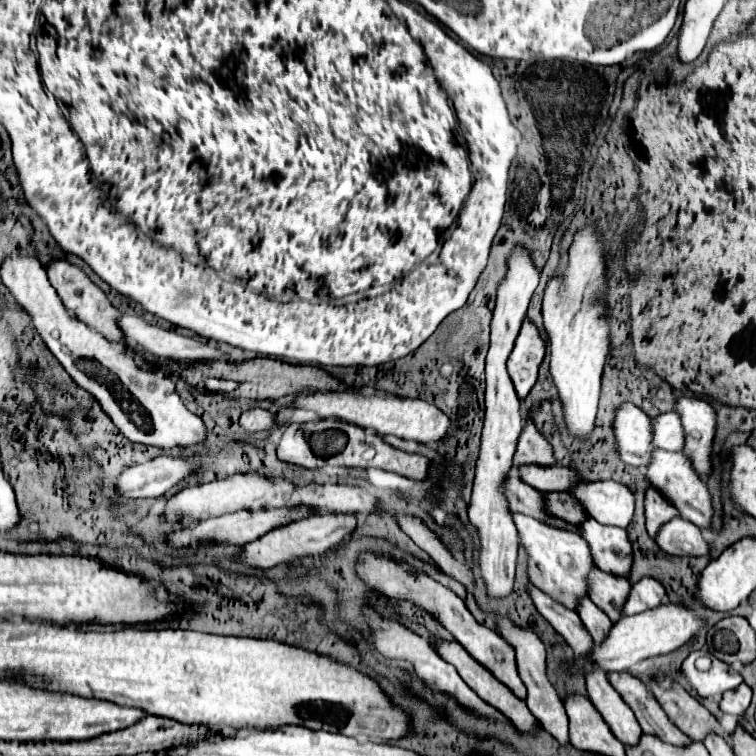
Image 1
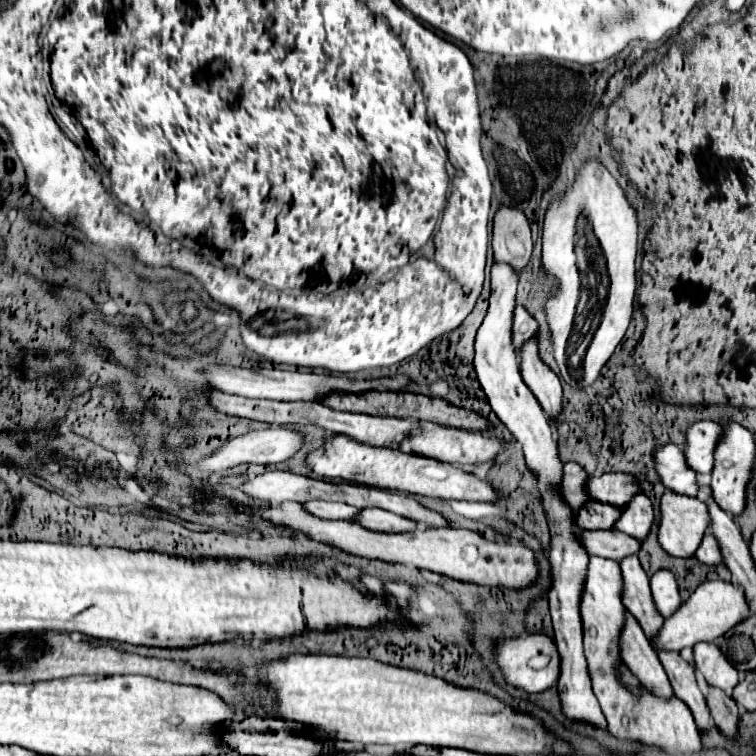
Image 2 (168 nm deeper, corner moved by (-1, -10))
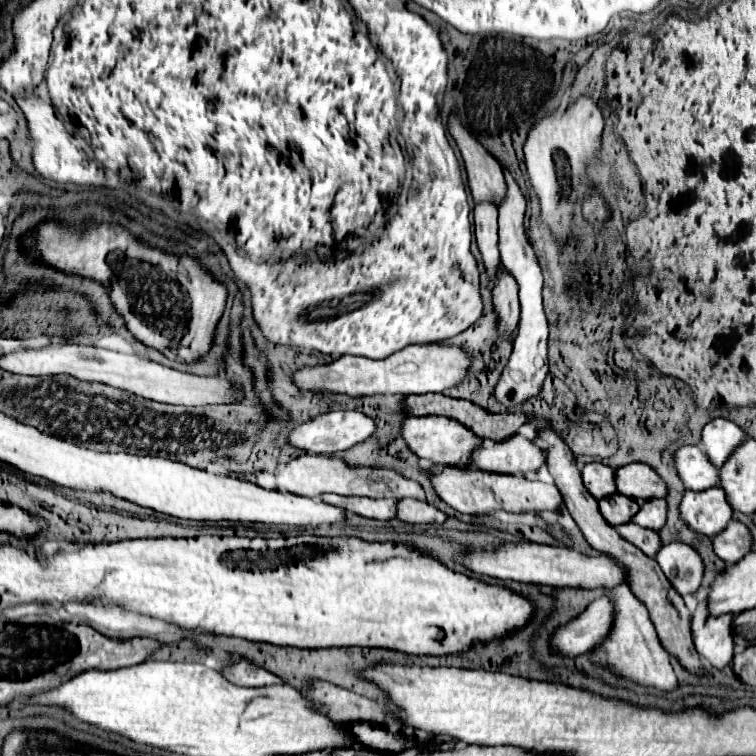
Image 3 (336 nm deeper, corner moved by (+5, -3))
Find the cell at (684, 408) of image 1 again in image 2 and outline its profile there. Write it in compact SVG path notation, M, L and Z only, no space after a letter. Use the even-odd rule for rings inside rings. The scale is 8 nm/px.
M723 423L723 433L721 439L717 441L715 447L715 465L713 465L713 479L711 479L711 491L713 497L717 499L719 507L727 511L729 515L739 515L745 505L745 485L751 477L753 469L753 455L755 455L755 441L751 433L741 427L739 423Z

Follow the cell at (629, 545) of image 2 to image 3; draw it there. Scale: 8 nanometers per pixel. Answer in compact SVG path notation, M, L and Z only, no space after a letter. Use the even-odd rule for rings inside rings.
M627 522L627 524L619 526L619 532L621 532L621 536L625 540L629 540L631 544L635 544L649 558L655 558L657 550L661 548L661 538L659 538L657 530L649 530L649 528L637 526L633 522Z

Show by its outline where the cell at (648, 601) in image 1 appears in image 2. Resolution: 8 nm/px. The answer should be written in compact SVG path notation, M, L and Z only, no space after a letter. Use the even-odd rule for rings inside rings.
M663 569L651 577L651 595L653 595L655 609L663 617L667 617L671 611L675 611L681 605L677 581L671 571Z

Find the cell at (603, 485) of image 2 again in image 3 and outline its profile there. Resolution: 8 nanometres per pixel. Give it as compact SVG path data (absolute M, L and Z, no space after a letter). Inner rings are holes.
M643 462L619 468L615 482L617 490L625 496L633 496L633 500L651 500L667 496L667 484L649 464Z

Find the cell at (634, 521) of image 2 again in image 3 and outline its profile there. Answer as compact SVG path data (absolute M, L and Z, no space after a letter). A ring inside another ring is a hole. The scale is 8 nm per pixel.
M647 500L641 506L641 512L637 512L637 516L633 518L635 524L641 524L643 528L653 528L653 530L661 530L667 522L667 502L665 500Z

